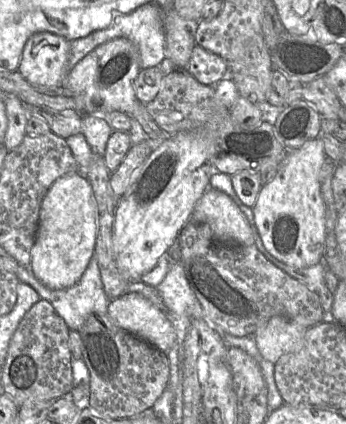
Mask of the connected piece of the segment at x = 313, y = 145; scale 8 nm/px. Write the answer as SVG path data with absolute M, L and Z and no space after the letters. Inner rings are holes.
M320 138L309 140L298 149L288 150L275 177L269 183L262 185L252 207L255 224L265 248L276 259L290 267L305 268L324 261L325 210L320 190L320 170L325 158Z

